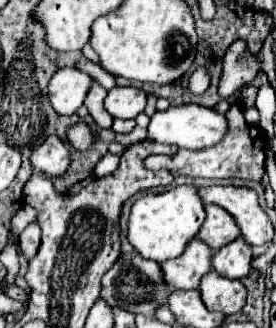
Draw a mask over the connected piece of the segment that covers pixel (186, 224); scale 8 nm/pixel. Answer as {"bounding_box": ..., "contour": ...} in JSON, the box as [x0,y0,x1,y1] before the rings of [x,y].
{"bounding_box":[127,184,205,264],"contour":[[[183,184],[169,188],[163,194],[141,196],[131,208],[127,238],[141,256],[161,264],[169,258],[181,256],[187,244],[199,234],[203,222],[205,222],[205,204],[201,202],[199,188]]]}

